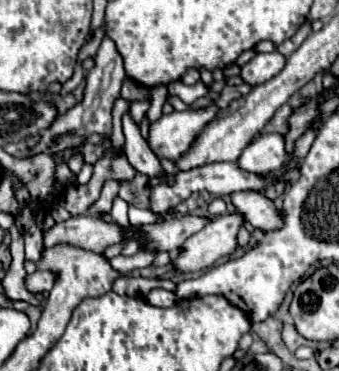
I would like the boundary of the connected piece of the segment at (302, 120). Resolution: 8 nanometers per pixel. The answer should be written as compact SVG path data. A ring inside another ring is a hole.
M314 98L310 104L302 106L300 110L296 110L296 112L288 118L288 124L290 124L290 132L286 134L286 152L288 152L288 154L292 152L296 138L312 124L318 104L320 104L320 98Z

